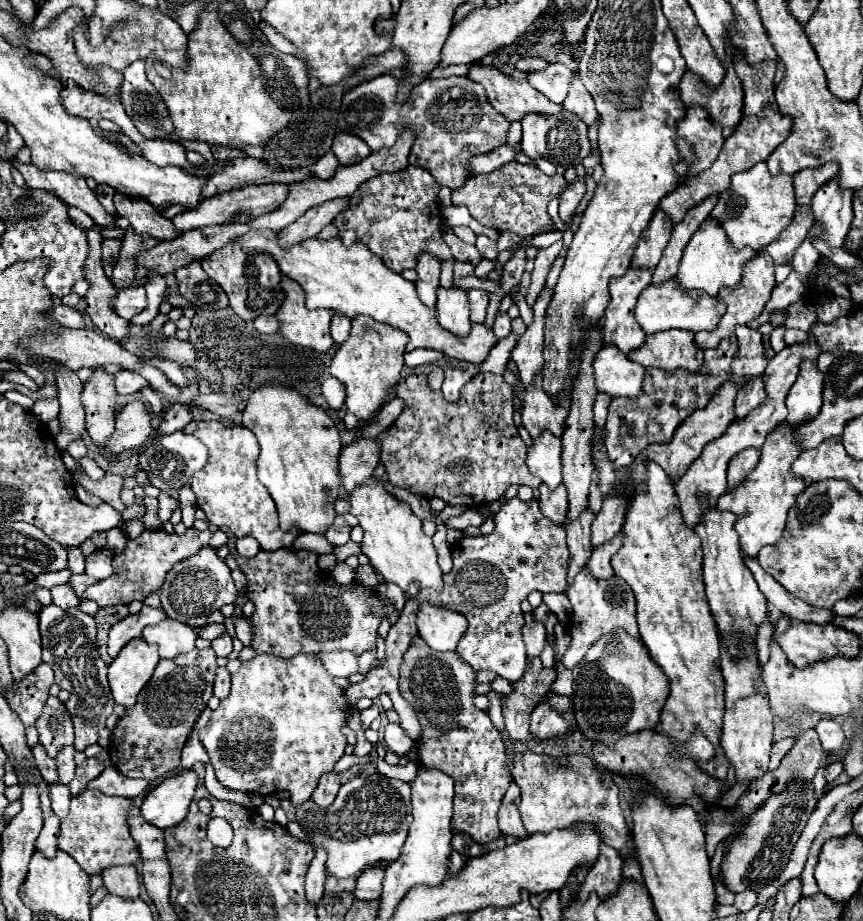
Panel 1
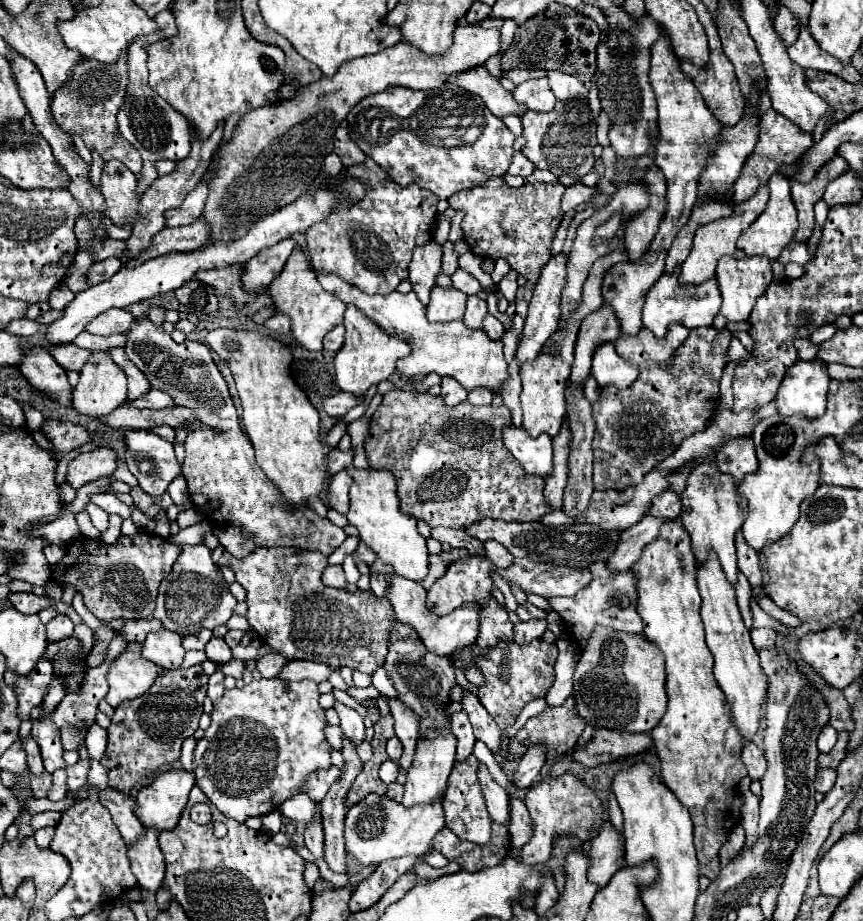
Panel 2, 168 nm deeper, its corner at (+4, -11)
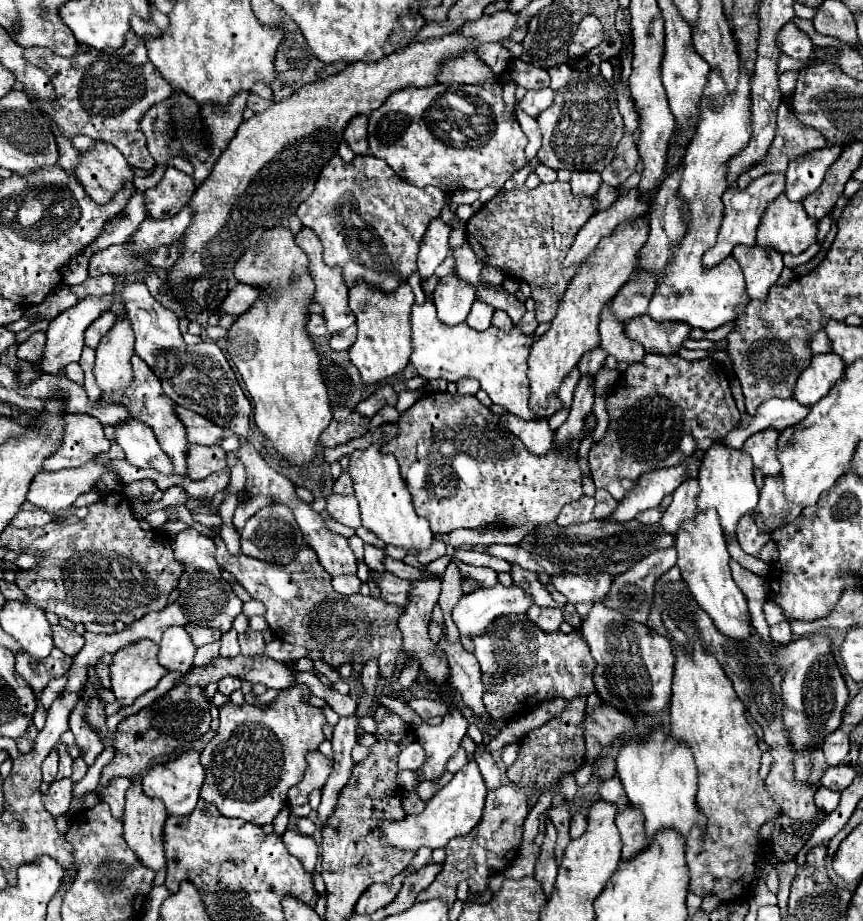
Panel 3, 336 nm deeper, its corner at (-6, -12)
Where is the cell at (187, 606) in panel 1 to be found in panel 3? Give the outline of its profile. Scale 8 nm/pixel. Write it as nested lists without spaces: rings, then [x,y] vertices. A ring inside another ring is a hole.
[[[195,528],[183,530],[173,538],[171,544],[175,552],[175,560],[181,560],[183,564],[183,576],[179,578],[177,590],[179,590],[179,606],[183,608],[187,620],[191,626],[201,626],[201,628],[215,628],[219,632],[231,630],[231,624],[237,614],[241,614],[243,602],[239,596],[233,592],[231,584],[221,578],[221,568],[215,562],[215,542],[213,538],[207,538],[199,534]]]

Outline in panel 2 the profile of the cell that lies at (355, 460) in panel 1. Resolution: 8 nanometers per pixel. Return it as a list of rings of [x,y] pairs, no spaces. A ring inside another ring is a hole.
[[[339,471],[327,487],[327,505],[329,509],[335,509],[341,515],[349,511],[349,483],[351,479],[347,471]]]

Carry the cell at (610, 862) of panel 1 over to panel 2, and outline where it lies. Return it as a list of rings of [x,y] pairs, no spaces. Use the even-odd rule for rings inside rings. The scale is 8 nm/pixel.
[[[605,821],[601,825],[599,835],[593,839],[589,847],[589,859],[591,859],[589,879],[595,885],[605,887],[613,873],[621,869],[621,861],[625,861],[625,845],[613,823]]]

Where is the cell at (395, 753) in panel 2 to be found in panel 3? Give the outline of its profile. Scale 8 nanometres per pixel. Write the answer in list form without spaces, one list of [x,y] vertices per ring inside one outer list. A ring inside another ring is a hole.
[[[411,742],[403,748],[403,752],[399,754],[399,768],[407,768],[407,770],[419,770],[421,764],[425,760],[425,752],[417,742]]]

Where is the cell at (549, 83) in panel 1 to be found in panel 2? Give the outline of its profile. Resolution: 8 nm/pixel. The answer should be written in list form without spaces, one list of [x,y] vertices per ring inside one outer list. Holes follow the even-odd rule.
[[[547,77],[517,85],[513,91],[513,97],[517,99],[517,103],[525,105],[531,111],[551,111],[555,107],[555,95],[549,87]]]

